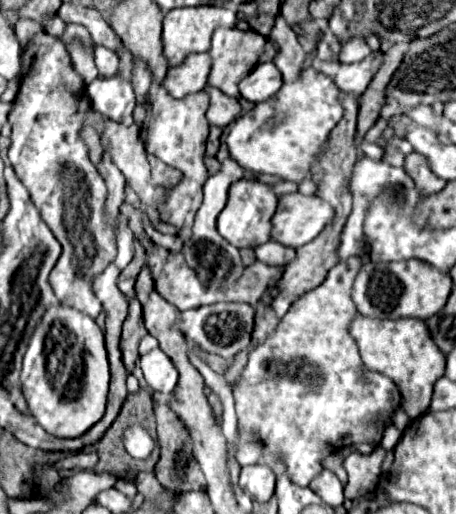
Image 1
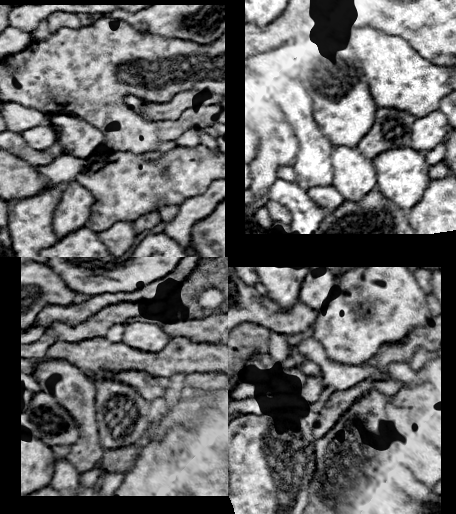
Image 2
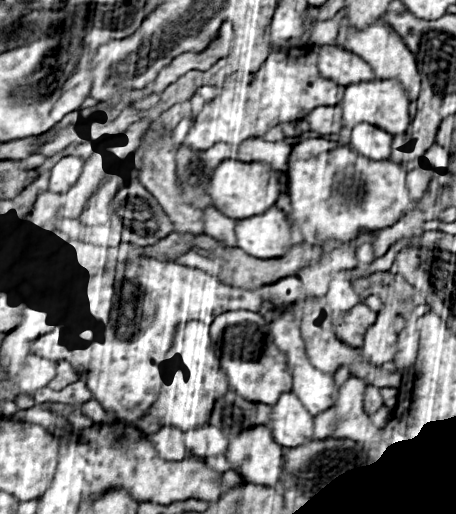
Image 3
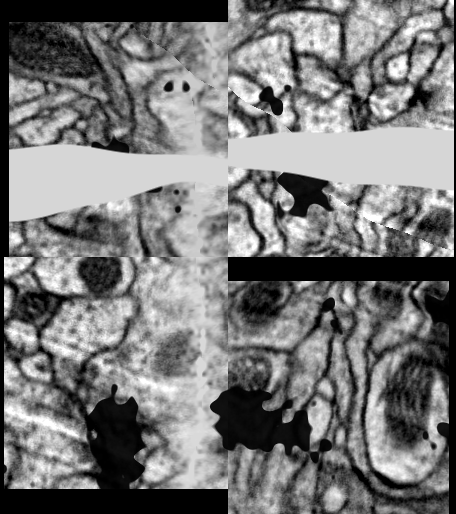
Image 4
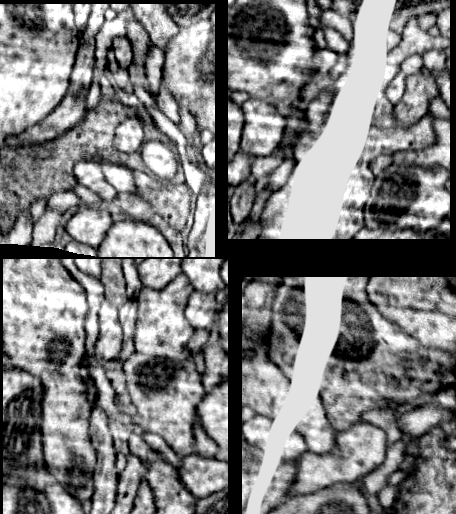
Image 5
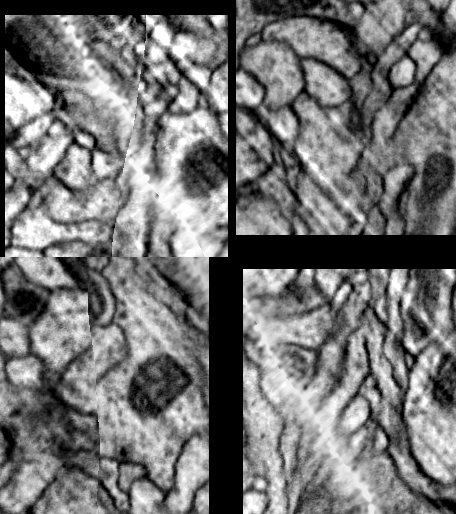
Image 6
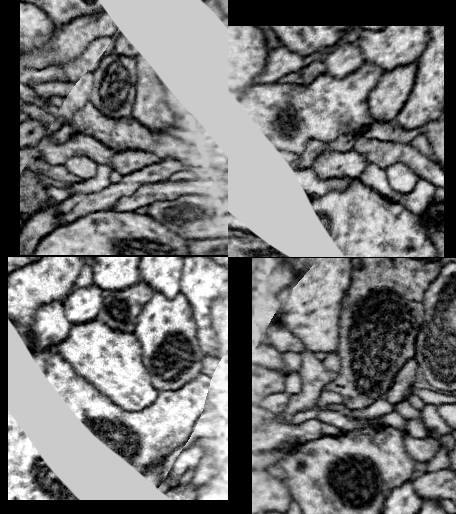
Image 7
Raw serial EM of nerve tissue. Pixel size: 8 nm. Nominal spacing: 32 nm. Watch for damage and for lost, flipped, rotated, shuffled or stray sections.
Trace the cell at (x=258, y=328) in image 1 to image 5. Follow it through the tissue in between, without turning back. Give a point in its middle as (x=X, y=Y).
(x=242, y=200)

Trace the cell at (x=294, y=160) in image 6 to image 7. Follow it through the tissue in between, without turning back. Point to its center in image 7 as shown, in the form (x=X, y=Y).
(x=313, y=70)

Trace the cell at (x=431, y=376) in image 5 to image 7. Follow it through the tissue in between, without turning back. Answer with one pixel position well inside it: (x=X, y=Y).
(x=33, y=468)

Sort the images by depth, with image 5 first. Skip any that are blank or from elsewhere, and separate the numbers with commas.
5, 7, 6, 3, 2, 4, 1

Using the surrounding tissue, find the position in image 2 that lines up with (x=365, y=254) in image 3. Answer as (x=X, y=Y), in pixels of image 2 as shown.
(x=398, y=369)

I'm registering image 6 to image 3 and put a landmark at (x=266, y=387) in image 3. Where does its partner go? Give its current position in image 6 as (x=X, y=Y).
(x=32, y=258)

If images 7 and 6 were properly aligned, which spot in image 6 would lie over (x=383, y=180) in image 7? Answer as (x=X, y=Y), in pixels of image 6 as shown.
(x=402, y=93)

